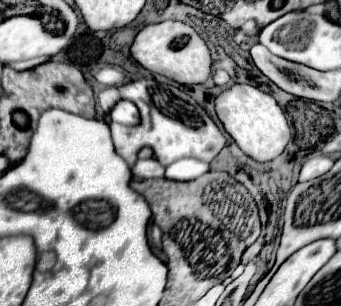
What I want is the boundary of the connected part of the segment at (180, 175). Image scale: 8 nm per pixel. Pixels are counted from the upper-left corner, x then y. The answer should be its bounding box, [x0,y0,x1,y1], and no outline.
[166,158,208,182]

